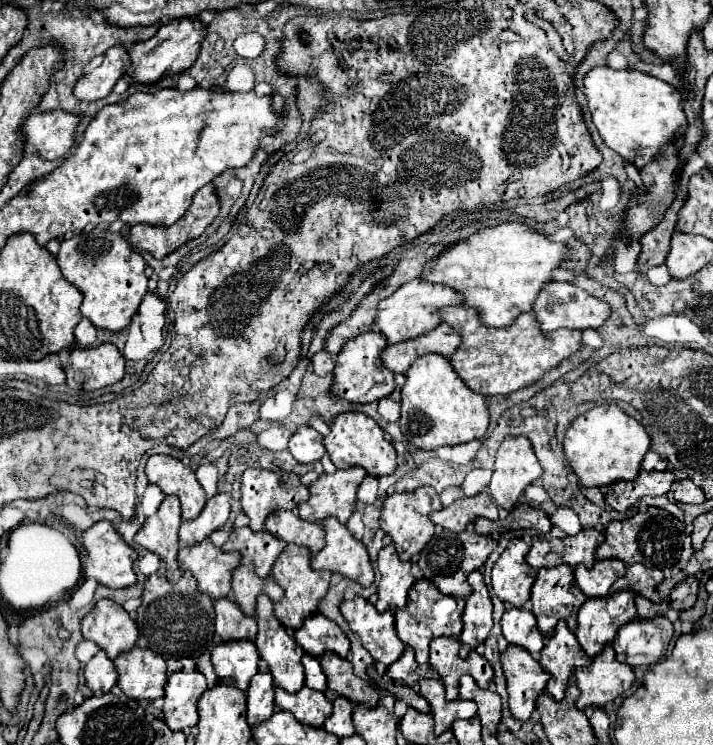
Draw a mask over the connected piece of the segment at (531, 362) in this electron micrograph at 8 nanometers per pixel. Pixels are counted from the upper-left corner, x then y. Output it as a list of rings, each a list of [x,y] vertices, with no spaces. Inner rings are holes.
[[[463,306],[441,308],[439,318],[441,322],[455,328],[455,332],[459,332],[461,336],[457,352],[449,356],[453,370],[471,390],[483,396],[511,394],[519,388],[525,388],[541,380],[541,376],[549,368],[557,366],[561,360],[575,354],[581,346],[581,332],[575,330],[555,330],[551,334],[543,332],[539,330],[539,324],[535,322],[531,312],[517,316],[515,324],[507,328],[483,326],[477,318],[477,312],[473,308],[463,308]]]

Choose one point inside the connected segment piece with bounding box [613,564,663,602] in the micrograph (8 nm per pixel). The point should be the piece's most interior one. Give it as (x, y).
(643, 580)

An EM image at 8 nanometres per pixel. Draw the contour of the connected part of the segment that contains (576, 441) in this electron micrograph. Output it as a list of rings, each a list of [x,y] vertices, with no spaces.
[[[615,404],[595,406],[575,418],[565,434],[565,456],[573,472],[579,476],[581,486],[611,486],[619,480],[635,480],[643,456],[649,450],[647,430]]]

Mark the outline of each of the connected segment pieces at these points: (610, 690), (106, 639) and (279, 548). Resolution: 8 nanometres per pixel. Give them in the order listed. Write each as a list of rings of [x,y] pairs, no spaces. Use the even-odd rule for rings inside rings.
[[[611,646],[597,654],[587,668],[579,668],[575,672],[575,678],[581,690],[581,696],[577,700],[579,710],[603,708],[625,690],[629,690],[635,680],[631,666],[621,664],[615,658]]]
[[[99,600],[95,608],[83,618],[81,632],[87,640],[93,640],[111,660],[121,652],[127,652],[135,646],[139,630],[135,620],[123,610],[123,606],[113,600]]]
[[[235,528],[221,550],[237,550],[241,556],[251,558],[257,576],[267,578],[279,552],[283,552],[285,546],[287,544],[283,544],[283,540],[271,536],[267,530],[251,532],[251,528]]]

